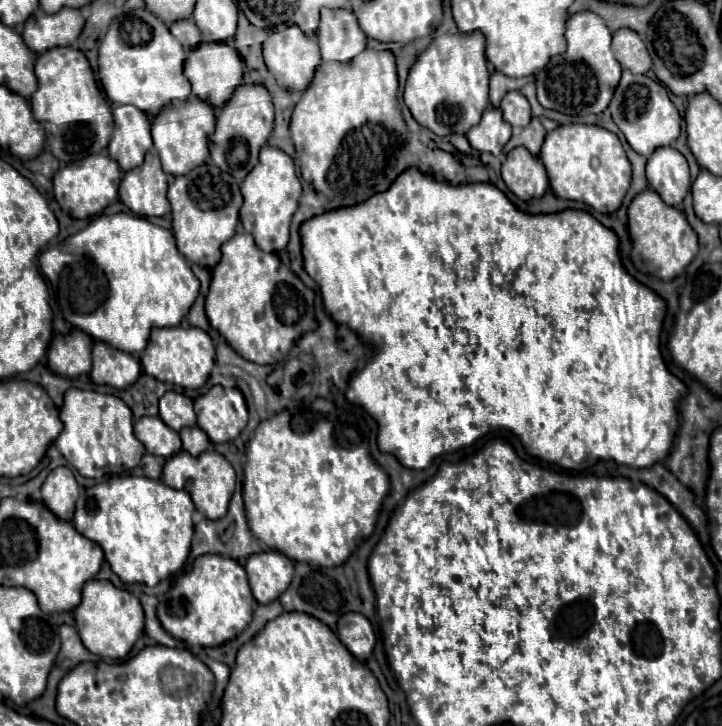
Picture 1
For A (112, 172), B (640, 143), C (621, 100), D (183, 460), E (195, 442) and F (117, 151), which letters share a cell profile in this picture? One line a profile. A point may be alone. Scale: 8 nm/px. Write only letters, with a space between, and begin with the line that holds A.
A
B C
D
E
F

